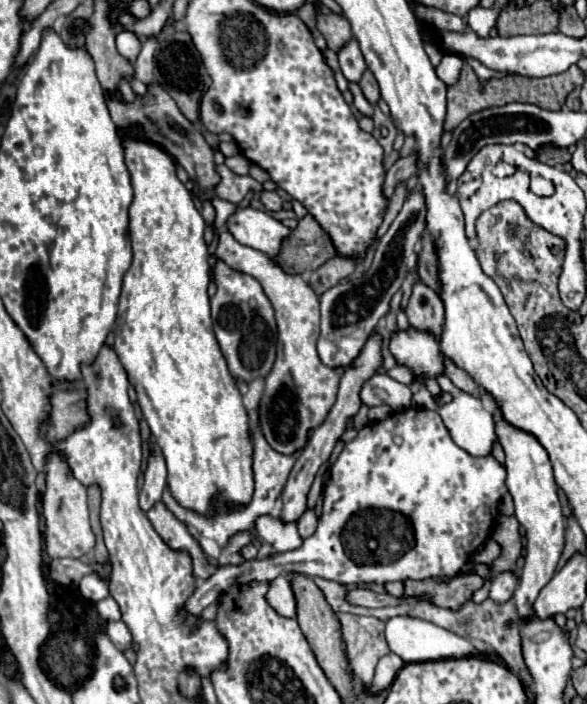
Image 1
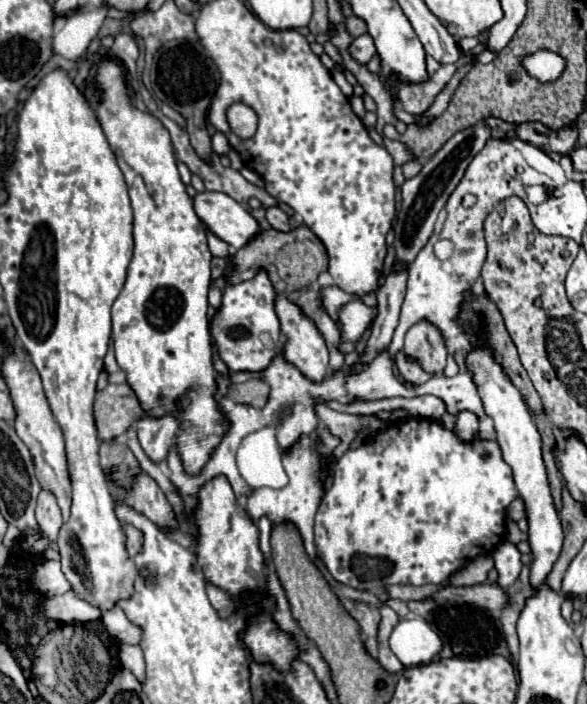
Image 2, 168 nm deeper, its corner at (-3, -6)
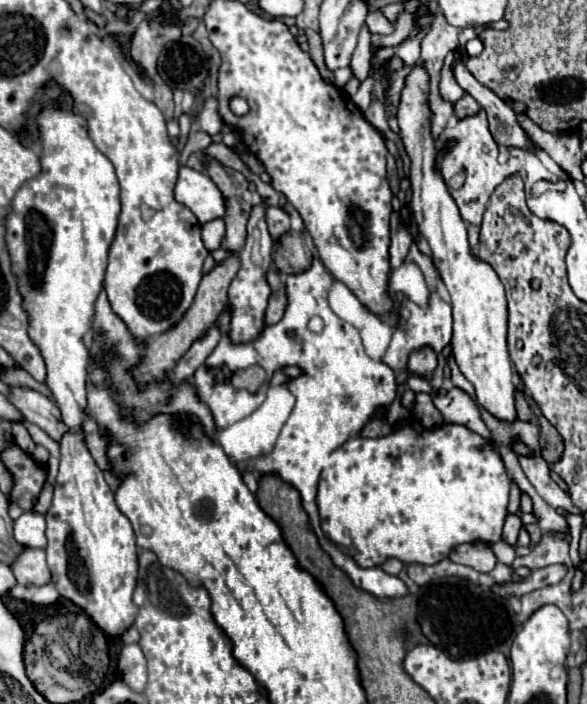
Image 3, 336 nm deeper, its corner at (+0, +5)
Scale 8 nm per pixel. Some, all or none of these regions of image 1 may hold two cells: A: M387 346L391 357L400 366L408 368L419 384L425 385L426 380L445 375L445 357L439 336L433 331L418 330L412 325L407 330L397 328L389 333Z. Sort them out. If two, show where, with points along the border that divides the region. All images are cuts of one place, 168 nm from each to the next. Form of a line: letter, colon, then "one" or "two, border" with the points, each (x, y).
A: one

